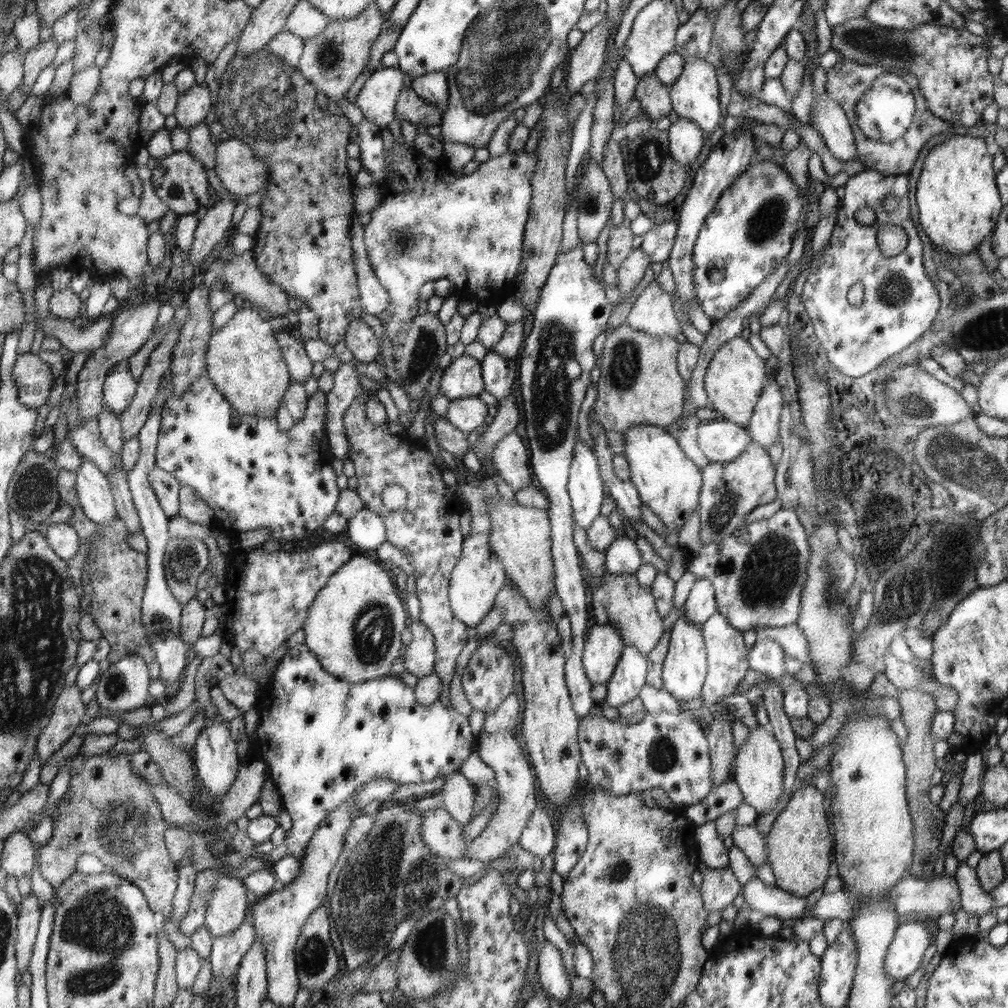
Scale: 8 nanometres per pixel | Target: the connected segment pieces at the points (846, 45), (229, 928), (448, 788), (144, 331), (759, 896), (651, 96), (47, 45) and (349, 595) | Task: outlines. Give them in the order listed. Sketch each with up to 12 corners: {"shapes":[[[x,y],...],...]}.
{"shapes":[[[862,16],[832,26],[840,58],[914,75],[959,130],[993,100],[983,38]],[[221,874],[203,926],[213,938],[232,935],[251,899],[244,880]],[[461,771],[443,788],[444,808],[461,826],[473,819],[475,786]],[[123,304],[107,341],[77,376],[77,410],[91,420],[106,410],[109,371],[145,346],[161,304]],[[757,876],[744,886],[756,917],[804,916],[806,896],[768,886]],[[655,74],[637,82],[635,98],[652,123],[672,112],[669,87]],[[39,42],[23,60],[23,84],[31,88],[52,65],[60,45]],[[357,552],[317,595],[305,645],[346,682],[385,677],[406,606]]]}

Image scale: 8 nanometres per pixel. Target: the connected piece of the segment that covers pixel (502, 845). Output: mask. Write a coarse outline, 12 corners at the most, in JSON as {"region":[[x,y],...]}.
{"region":[[481,731],[476,753],[499,801],[466,857],[485,863],[518,843],[537,778],[512,732]]}

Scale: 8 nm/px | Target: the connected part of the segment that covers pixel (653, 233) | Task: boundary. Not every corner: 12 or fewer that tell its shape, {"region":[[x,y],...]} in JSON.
{"region":[[666,221],[642,236],[637,247],[659,266],[668,260],[677,224]]}

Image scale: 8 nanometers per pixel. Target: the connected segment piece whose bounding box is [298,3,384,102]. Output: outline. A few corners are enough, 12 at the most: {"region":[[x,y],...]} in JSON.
{"region":[[376,3],[305,40],[298,71],[332,102],[369,67]]}

